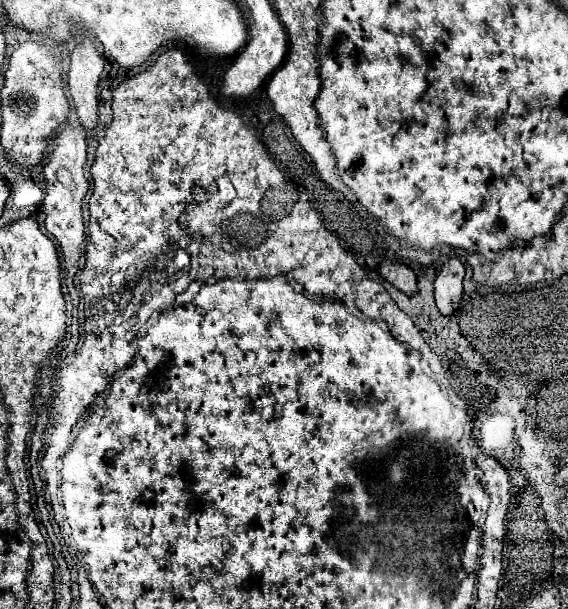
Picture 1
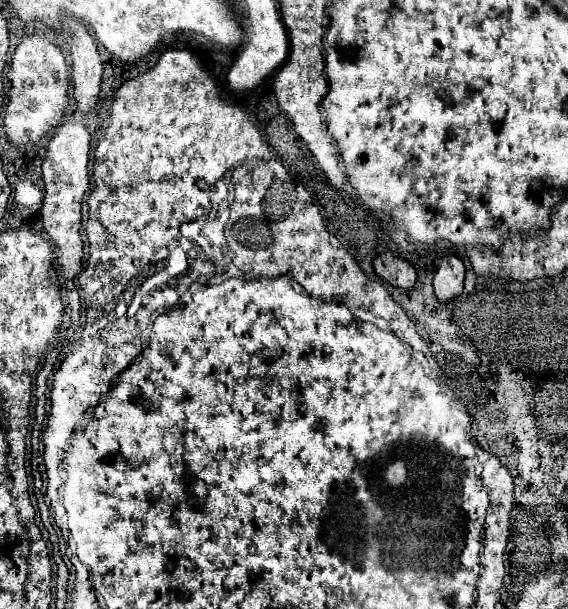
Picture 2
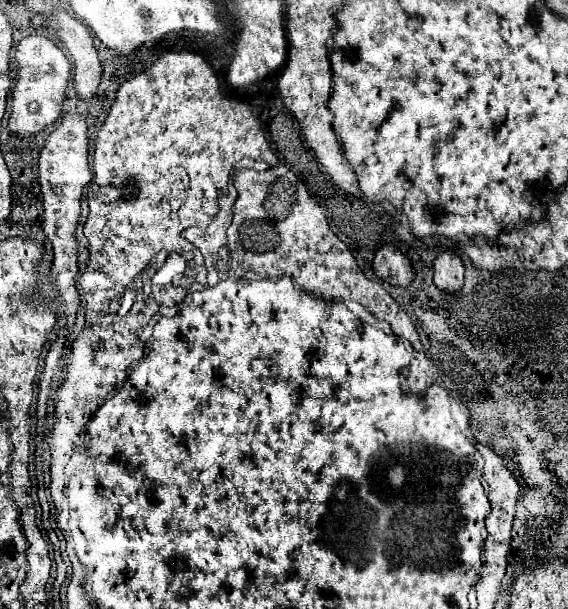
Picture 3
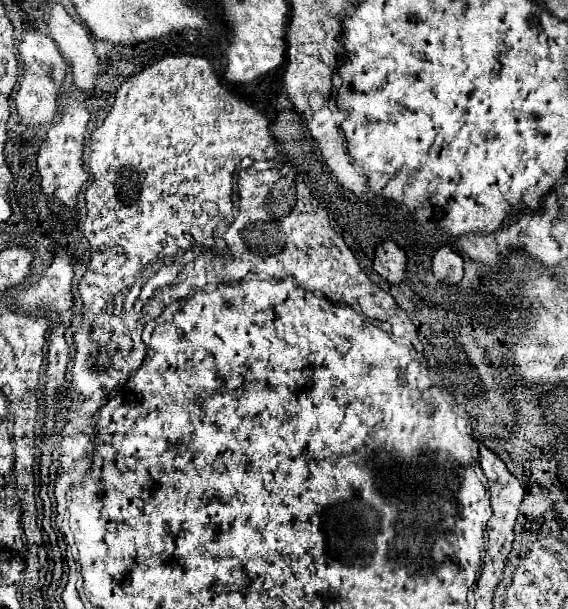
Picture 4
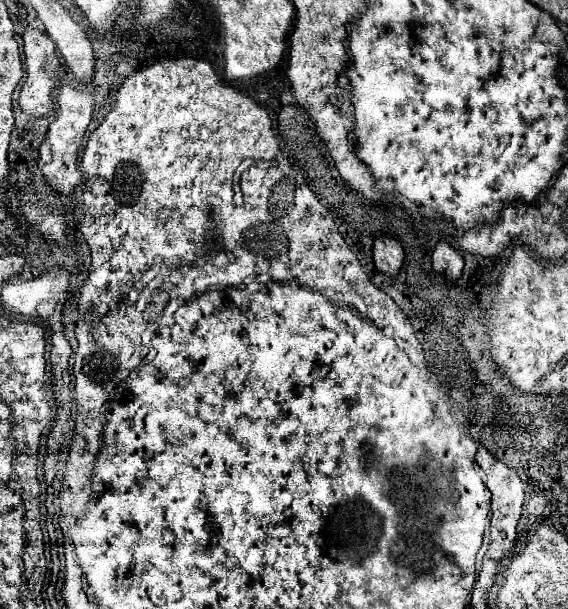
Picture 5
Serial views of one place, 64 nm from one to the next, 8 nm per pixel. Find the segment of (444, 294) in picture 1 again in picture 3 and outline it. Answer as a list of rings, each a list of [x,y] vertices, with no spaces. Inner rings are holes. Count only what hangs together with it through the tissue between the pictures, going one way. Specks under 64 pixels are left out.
[[[442,252],[434,262],[434,284],[444,292],[456,292],[464,284],[464,264],[452,252]]]

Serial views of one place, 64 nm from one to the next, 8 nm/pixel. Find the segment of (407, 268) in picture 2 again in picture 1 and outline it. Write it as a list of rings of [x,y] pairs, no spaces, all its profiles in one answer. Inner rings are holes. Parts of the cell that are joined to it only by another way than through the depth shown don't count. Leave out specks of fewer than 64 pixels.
[[[384,260],[380,264],[380,274],[394,284],[398,290],[402,290],[406,296],[414,296],[418,292],[416,286],[416,274],[412,272],[412,268],[408,268],[406,264],[398,264],[398,262],[390,262]]]

